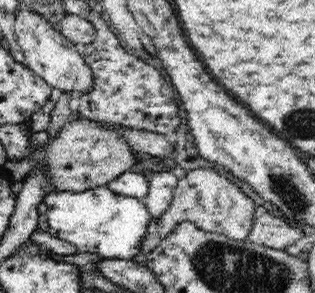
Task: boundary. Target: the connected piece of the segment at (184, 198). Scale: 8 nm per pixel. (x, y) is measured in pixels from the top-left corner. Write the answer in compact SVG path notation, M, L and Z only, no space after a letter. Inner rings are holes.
M195 168L179 178L171 205L158 218L151 218L140 250L147 255L169 235L181 221L190 221L209 234L221 234L232 240L245 240L251 231L256 204L235 183L211 168Z

